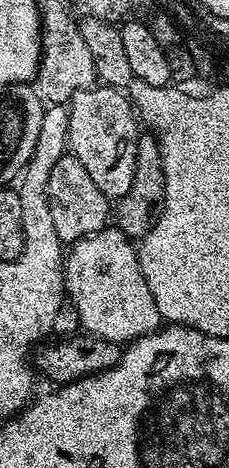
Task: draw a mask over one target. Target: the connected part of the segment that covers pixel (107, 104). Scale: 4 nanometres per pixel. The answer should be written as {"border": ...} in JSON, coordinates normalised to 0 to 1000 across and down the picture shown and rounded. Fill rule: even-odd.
{"border":[[[437,177],[341,194],[293,229],[297,318],[310,333],[376,357],[428,408],[480,425],[550,417],[550,408],[568,408],[568,391],[585,391],[585,348],[603,297],[620,288],[620,267],[572,214],[528,192]]]}

